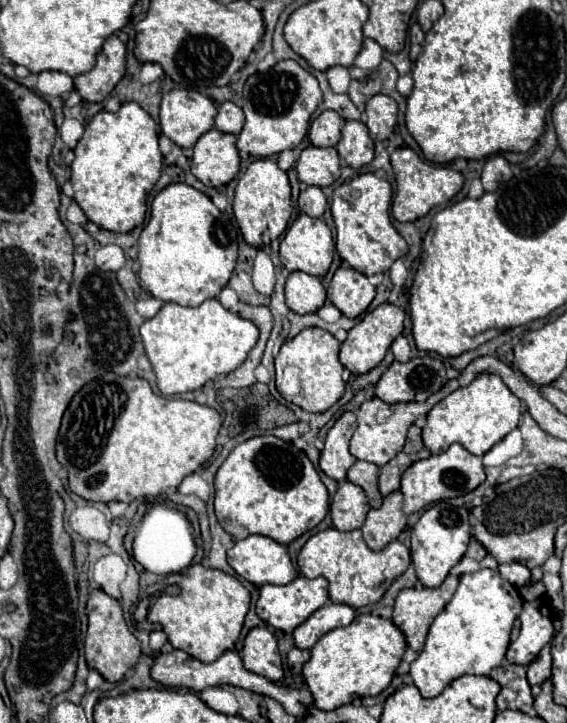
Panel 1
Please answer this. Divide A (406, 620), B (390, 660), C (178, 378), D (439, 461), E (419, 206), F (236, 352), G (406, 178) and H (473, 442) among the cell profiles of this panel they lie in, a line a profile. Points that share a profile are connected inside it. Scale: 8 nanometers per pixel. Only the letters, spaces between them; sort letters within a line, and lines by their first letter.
A
B
C F
D
E G
H

